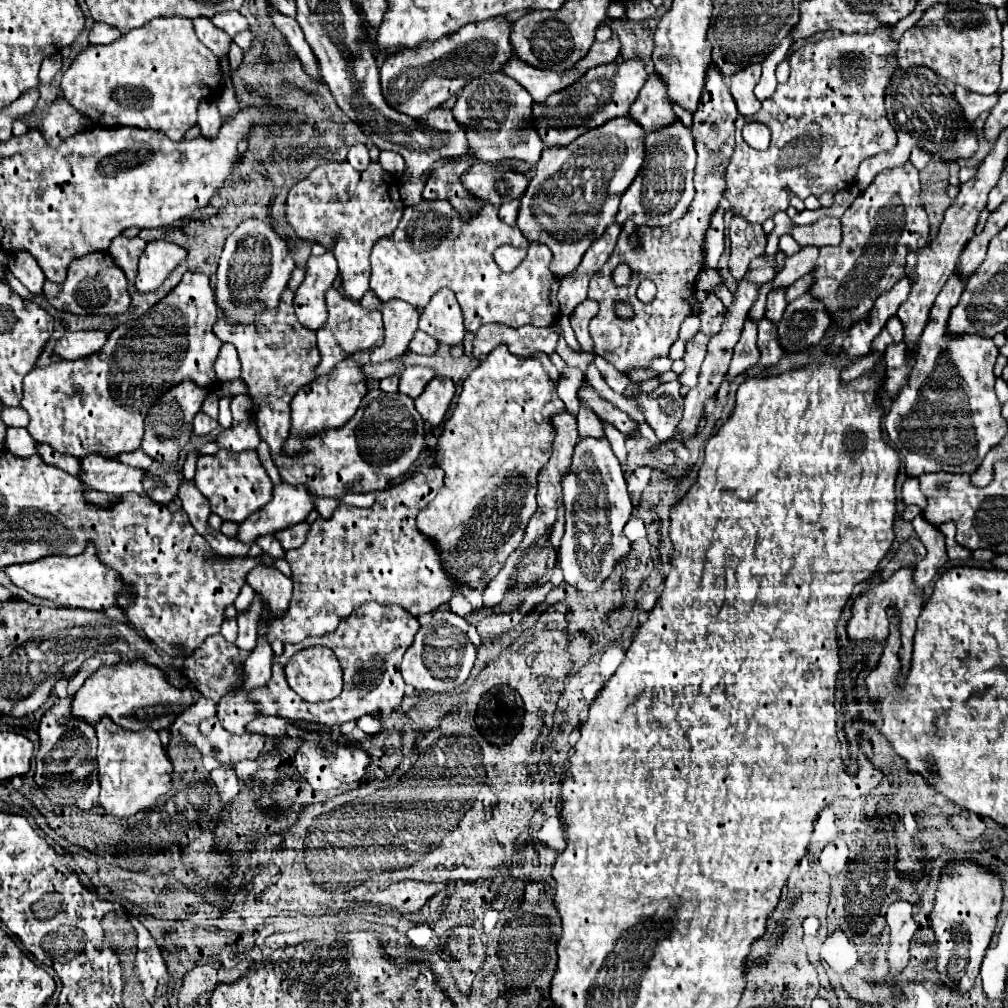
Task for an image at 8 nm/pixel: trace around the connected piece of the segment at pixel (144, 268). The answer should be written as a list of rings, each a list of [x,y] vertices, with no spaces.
[[[166,240],[148,242],[138,262],[134,288],[138,292],[156,290],[168,278],[168,274],[176,268],[176,264],[184,258],[186,258],[186,250],[178,244],[172,244]]]

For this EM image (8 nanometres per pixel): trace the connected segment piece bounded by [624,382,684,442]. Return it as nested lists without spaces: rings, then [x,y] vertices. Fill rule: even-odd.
[[[666,382],[654,394],[642,394],[634,386],[630,386],[624,394],[634,396],[640,402],[646,422],[652,426],[656,436],[662,438],[662,442],[674,434],[674,428],[684,412],[684,398],[678,392],[678,382]]]

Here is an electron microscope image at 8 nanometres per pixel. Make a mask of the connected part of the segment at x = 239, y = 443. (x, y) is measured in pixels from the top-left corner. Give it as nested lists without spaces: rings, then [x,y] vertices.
[[[252,420],[234,424],[232,428],[224,430],[218,438],[216,438],[220,448],[232,450],[232,452],[242,452],[242,450],[256,450],[260,444],[260,436],[258,436],[258,428]]]

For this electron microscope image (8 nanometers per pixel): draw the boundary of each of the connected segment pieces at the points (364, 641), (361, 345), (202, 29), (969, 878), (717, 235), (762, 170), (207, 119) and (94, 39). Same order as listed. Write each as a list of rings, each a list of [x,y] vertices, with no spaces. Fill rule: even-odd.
[[[364,602],[364,606],[358,606],[348,618],[342,618],[340,626],[332,634],[320,638],[306,638],[300,644],[284,644],[284,654],[272,658],[272,678],[268,680],[268,684],[248,692],[248,698],[258,704],[258,714],[262,716],[278,716],[288,718],[292,722],[312,722],[328,728],[342,726],[344,722],[358,720],[366,714],[382,714],[382,710],[396,710],[404,698],[400,662],[418,630],[418,620],[404,608],[384,606],[378,602]],[[312,644],[328,646],[336,654],[344,672],[344,686],[352,688],[352,696],[338,696],[328,704],[310,704],[300,700],[296,692],[288,688],[288,682],[284,678],[286,662],[298,650]]]
[[[330,288],[326,294],[326,310],[328,310],[328,320],[324,322],[324,326],[316,331],[317,347],[322,354],[322,374],[328,374],[340,360],[362,352],[362,350],[370,350],[374,344],[378,344],[384,338],[384,326],[382,326],[382,318],[378,310],[368,310],[362,308],[358,302],[352,302],[348,296],[344,300],[344,296],[340,292],[336,292],[334,288]]]
[[[196,18],[194,30],[196,30],[196,36],[200,38],[200,42],[204,42],[204,46],[208,46],[218,58],[228,54],[232,38],[224,30],[216,28],[208,18]]]
[[[954,862],[944,868],[930,920],[938,942],[936,970],[940,974],[940,982],[952,992],[964,994],[974,986],[984,952],[996,928],[1000,906],[1002,886],[996,874],[972,862]]]
[[[718,204],[716,214],[712,216],[712,222],[708,224],[706,232],[706,242],[704,242],[704,258],[706,258],[706,268],[718,268],[718,260],[724,252],[724,206]]]
[[[880,26],[878,30],[868,32],[868,34],[840,34],[840,36],[836,36],[836,38],[824,38],[824,40],[820,40],[820,42],[816,42],[816,44],[810,44],[810,46],[806,44],[806,46],[790,52],[788,62],[790,62],[792,72],[790,72],[788,82],[786,82],[786,84],[778,84],[774,96],[762,102],[760,112],[756,112],[756,114],[750,116],[750,118],[740,116],[740,118],[736,120],[736,144],[734,144],[734,154],[732,154],[732,158],[730,158],[730,164],[728,164],[728,168],[726,168],[726,190],[724,190],[724,198],[726,198],[726,202],[728,202],[728,210],[730,210],[732,214],[736,214],[736,216],[746,218],[746,222],[762,224],[764,220],[772,218],[778,210],[786,210],[786,208],[788,208],[788,202],[784,202],[784,196],[786,196],[786,190],[784,190],[784,188],[790,188],[790,192],[796,194],[800,200],[804,200],[804,198],[810,196],[810,194],[820,196],[820,194],[824,194],[824,192],[832,192],[832,194],[834,194],[834,192],[846,190],[846,188],[850,188],[850,186],[854,184],[860,162],[864,162],[866,158],[876,156],[876,154],[882,152],[882,150],[892,150],[892,148],[896,146],[896,130],[894,130],[894,126],[886,120],[884,90],[886,90],[886,86],[888,86],[894,70],[896,70],[896,58],[894,58],[896,48],[898,48],[898,42],[890,38],[890,26]],[[752,120],[756,120],[756,122],[760,122],[760,124],[766,124],[766,126],[770,128],[770,132],[772,132],[770,146],[768,146],[764,152],[750,148],[750,146],[744,142],[744,138],[742,138],[742,128],[744,128],[748,122],[752,122]]]
[[[204,100],[200,104],[200,108],[198,108],[198,126],[202,130],[202,136],[214,138],[222,124],[224,122],[222,122],[222,116],[220,116],[220,112],[216,108],[216,102],[214,100],[210,100],[210,102]]]
[[[94,24],[90,34],[88,34],[88,42],[92,46],[96,44],[110,44],[118,38],[118,28],[110,26],[110,24]]]

